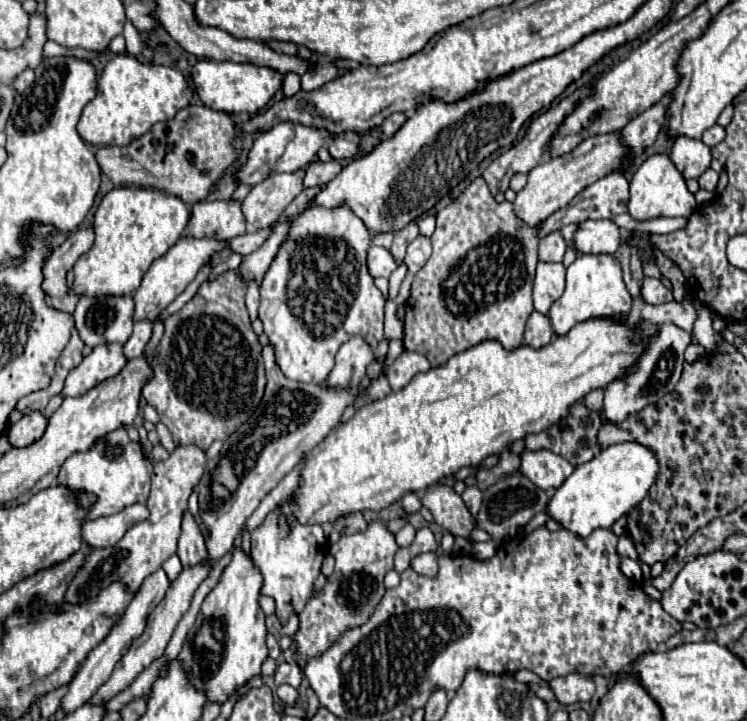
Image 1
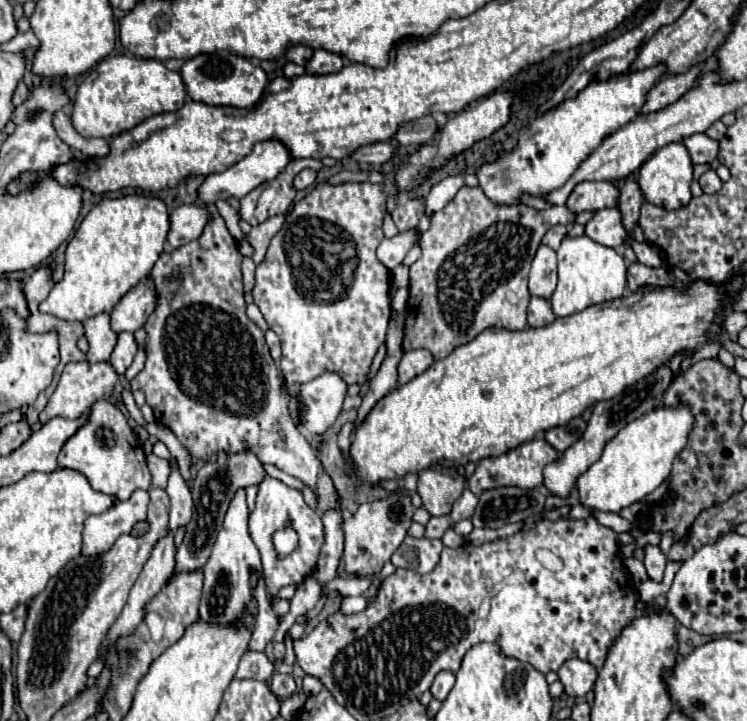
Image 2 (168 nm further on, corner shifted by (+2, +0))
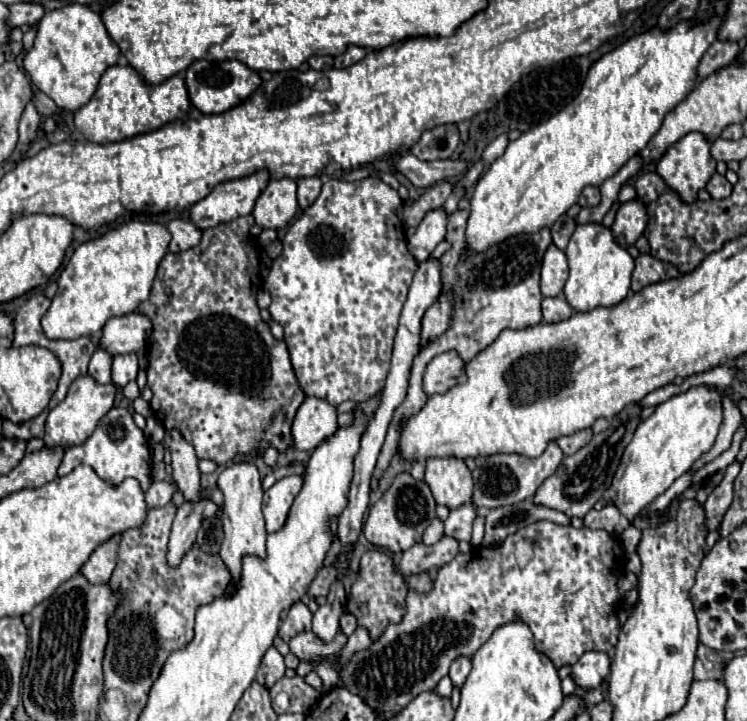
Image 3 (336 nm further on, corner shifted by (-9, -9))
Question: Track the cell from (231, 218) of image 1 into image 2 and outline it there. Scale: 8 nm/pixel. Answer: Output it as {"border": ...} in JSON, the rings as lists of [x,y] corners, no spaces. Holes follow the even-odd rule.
{"border":[[[182,205],[170,211],[170,231],[168,243],[172,247],[182,247],[202,235],[204,223],[208,223],[208,213],[198,205]]]}

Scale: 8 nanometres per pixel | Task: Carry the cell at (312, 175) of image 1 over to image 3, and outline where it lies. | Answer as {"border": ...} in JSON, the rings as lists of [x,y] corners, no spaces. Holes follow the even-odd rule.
{"border":[[[313,176],[313,178],[301,178],[297,182],[297,196],[299,196],[299,206],[305,210],[309,208],[317,196],[321,192],[321,178]]]}

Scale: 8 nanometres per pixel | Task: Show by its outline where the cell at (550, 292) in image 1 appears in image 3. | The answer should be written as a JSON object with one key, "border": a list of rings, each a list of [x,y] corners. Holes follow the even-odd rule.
{"border":[[[551,244],[543,258],[541,294],[543,296],[559,296],[567,282],[567,274],[569,274],[569,266],[567,266],[565,252]]]}

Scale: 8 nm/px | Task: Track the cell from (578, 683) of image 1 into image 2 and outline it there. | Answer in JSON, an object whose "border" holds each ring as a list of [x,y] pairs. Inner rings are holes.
{"border":[[[574,657],[574,659],[568,659],[558,669],[558,677],[564,683],[564,691],[570,697],[584,697],[594,687],[594,681],[598,675],[592,663]]]}

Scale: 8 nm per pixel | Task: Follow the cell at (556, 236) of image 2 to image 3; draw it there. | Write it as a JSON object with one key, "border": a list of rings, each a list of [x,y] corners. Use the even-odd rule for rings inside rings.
{"border":[[[561,216],[553,226],[551,226],[551,234],[553,234],[553,244],[559,248],[559,250],[565,250],[567,248],[567,242],[569,238],[573,236],[577,224],[573,218],[569,216]]]}

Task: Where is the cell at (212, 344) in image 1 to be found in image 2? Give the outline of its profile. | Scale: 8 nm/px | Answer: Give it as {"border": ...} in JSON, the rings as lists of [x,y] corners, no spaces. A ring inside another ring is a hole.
{"border":[[[206,205],[206,211],[210,221],[206,223],[204,233],[196,241],[178,247],[172,253],[162,253],[150,271],[148,279],[156,289],[156,309],[144,325],[148,333],[146,363],[144,369],[130,381],[132,391],[144,391],[146,403],[152,407],[156,421],[170,427],[170,431],[184,443],[192,457],[206,461],[220,449],[226,453],[242,453],[250,449],[262,463],[272,463],[278,469],[298,477],[304,485],[312,487],[318,493],[320,511],[336,507],[340,501],[332,479],[324,473],[322,463],[312,451],[308,439],[292,421],[294,417],[290,415],[290,393],[282,373],[270,357],[270,349],[264,341],[264,331],[246,317],[240,273],[242,255],[238,251],[238,243],[228,233],[216,205]]]}

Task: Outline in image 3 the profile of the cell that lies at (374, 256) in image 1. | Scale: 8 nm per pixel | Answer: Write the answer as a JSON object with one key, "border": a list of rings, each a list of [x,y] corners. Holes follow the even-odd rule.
{"border":[[[441,208],[429,212],[423,218],[417,232],[411,236],[411,242],[407,240],[407,250],[411,252],[411,256],[415,256],[417,262],[427,260],[429,254],[435,250],[435,246],[445,238],[445,226],[447,216]]]}

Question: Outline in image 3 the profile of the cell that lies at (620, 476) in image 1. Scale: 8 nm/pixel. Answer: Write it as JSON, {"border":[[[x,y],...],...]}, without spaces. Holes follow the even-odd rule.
{"border":[[[705,386],[691,388],[659,404],[655,412],[637,426],[613,476],[611,490],[615,492],[613,504],[617,510],[633,524],[641,508],[661,496],[679,476],[689,472],[693,462],[713,446],[721,420],[721,396]]]}

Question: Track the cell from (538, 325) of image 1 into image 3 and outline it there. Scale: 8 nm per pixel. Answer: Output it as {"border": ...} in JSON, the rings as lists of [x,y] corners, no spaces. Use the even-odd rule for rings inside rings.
{"border":[[[563,296],[543,300],[543,320],[547,324],[567,320],[567,316],[571,316],[571,314],[573,314],[573,310],[571,310],[571,306],[567,304],[567,300]]]}

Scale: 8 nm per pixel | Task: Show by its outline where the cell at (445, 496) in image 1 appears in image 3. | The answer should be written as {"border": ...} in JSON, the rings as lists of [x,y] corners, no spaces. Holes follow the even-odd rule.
{"border":[[[431,458],[425,468],[425,482],[429,484],[435,502],[455,510],[471,502],[473,480],[465,462],[459,458]]]}

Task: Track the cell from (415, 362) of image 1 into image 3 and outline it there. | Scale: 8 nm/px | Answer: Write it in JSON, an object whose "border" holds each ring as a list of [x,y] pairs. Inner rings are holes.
{"border":[[[443,352],[435,356],[423,374],[423,392],[427,396],[447,392],[453,384],[459,384],[465,380],[463,376],[463,360],[457,356],[457,352]]]}

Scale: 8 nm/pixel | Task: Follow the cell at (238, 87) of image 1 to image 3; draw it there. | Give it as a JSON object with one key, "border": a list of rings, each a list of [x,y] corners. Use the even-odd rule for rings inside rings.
{"border":[[[199,60],[189,66],[185,76],[189,98],[203,114],[219,114],[227,112],[227,108],[235,108],[235,104],[239,104],[239,100],[247,100],[247,96],[251,96],[251,92],[255,92],[255,88],[259,88],[261,82],[263,80],[259,78],[259,74],[241,64],[239,60],[227,62]]]}

